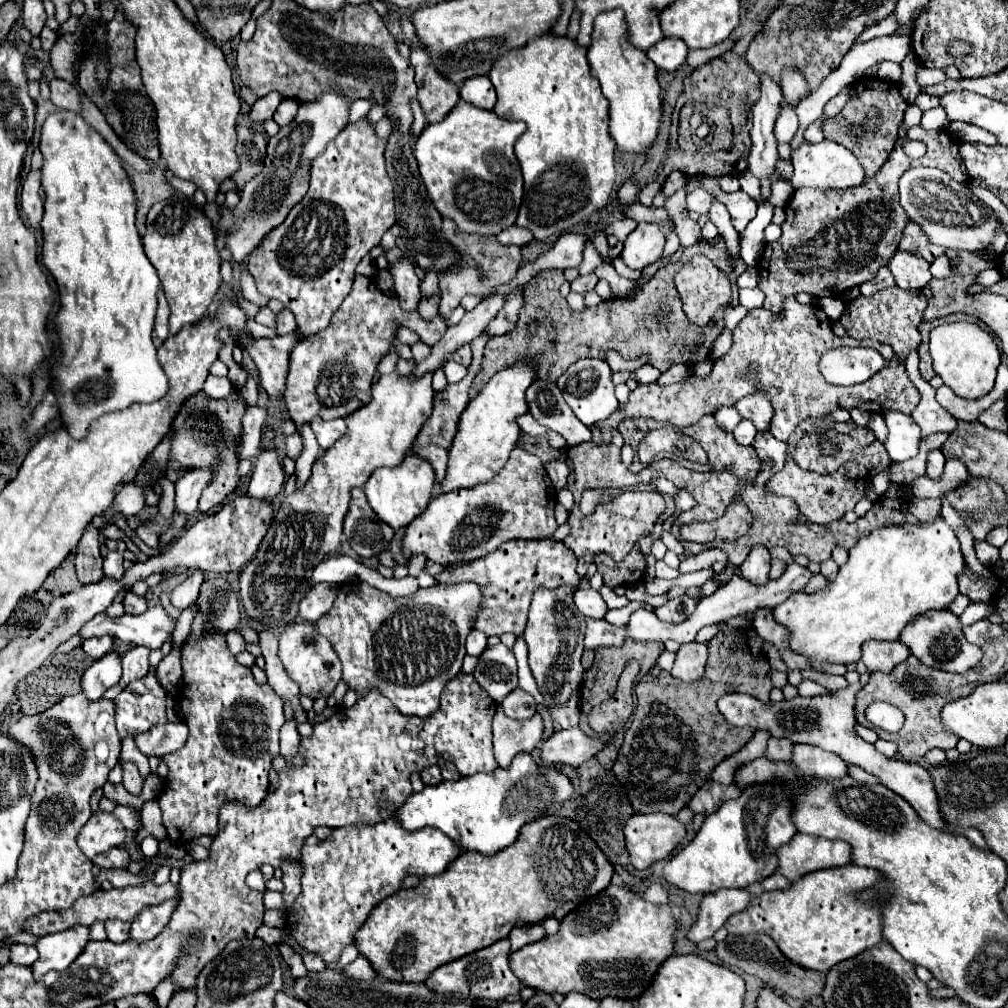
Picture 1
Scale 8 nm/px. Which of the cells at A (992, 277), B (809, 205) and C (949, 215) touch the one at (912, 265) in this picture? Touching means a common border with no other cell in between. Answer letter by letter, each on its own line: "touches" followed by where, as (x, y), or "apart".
A: apart
B: touches (891, 258)
C: apart

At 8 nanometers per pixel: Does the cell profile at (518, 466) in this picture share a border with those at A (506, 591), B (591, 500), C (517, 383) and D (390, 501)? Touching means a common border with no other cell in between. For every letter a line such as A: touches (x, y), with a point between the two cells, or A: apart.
A: touches (498, 547)
B: apart
C: touches (484, 483)
D: touches (420, 513)

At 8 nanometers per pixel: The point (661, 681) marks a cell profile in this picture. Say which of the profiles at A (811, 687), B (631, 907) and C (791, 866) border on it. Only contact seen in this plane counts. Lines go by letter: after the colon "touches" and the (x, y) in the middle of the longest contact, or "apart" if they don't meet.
A: apart
B: apart
C: apart

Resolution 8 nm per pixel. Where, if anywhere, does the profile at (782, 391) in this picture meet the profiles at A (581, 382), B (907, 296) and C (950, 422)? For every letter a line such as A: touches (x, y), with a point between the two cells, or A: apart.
A: touches (606, 417)
B: touches (890, 346)
C: touches (914, 385)

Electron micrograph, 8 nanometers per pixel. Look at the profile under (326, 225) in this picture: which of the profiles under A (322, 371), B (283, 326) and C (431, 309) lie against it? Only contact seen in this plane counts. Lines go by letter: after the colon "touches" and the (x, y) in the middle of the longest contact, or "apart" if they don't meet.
A: touches (333, 312)
B: touches (293, 317)
C: apart

